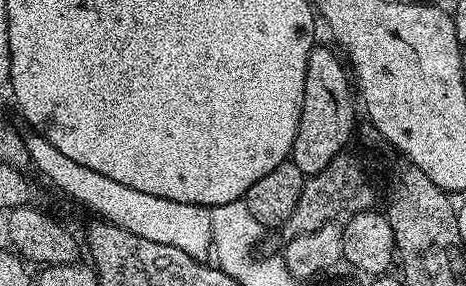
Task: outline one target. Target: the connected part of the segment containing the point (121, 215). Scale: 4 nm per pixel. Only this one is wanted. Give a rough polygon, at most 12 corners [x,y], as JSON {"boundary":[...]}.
{"boundary":[[36,134],[30,165],[94,217],[196,258],[210,209],[131,190]]}

